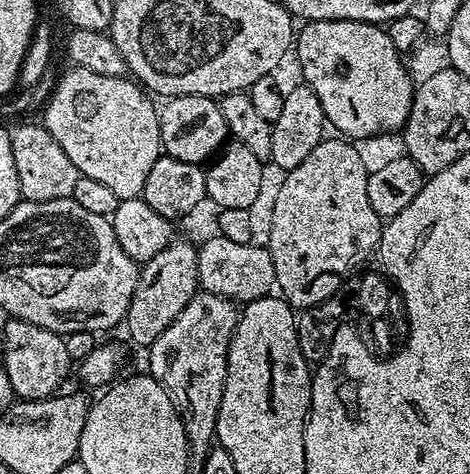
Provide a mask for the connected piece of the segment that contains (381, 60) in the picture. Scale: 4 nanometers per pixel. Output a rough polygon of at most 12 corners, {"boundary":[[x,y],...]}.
{"boundary":[[308,20],[293,56],[324,121],[398,133],[416,85],[378,24]]}

